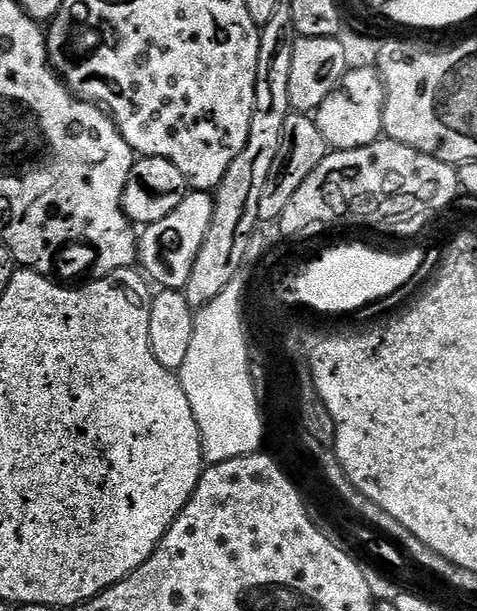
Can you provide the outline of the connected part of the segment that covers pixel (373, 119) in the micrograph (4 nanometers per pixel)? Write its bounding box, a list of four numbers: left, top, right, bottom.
[314,66,384,150]

